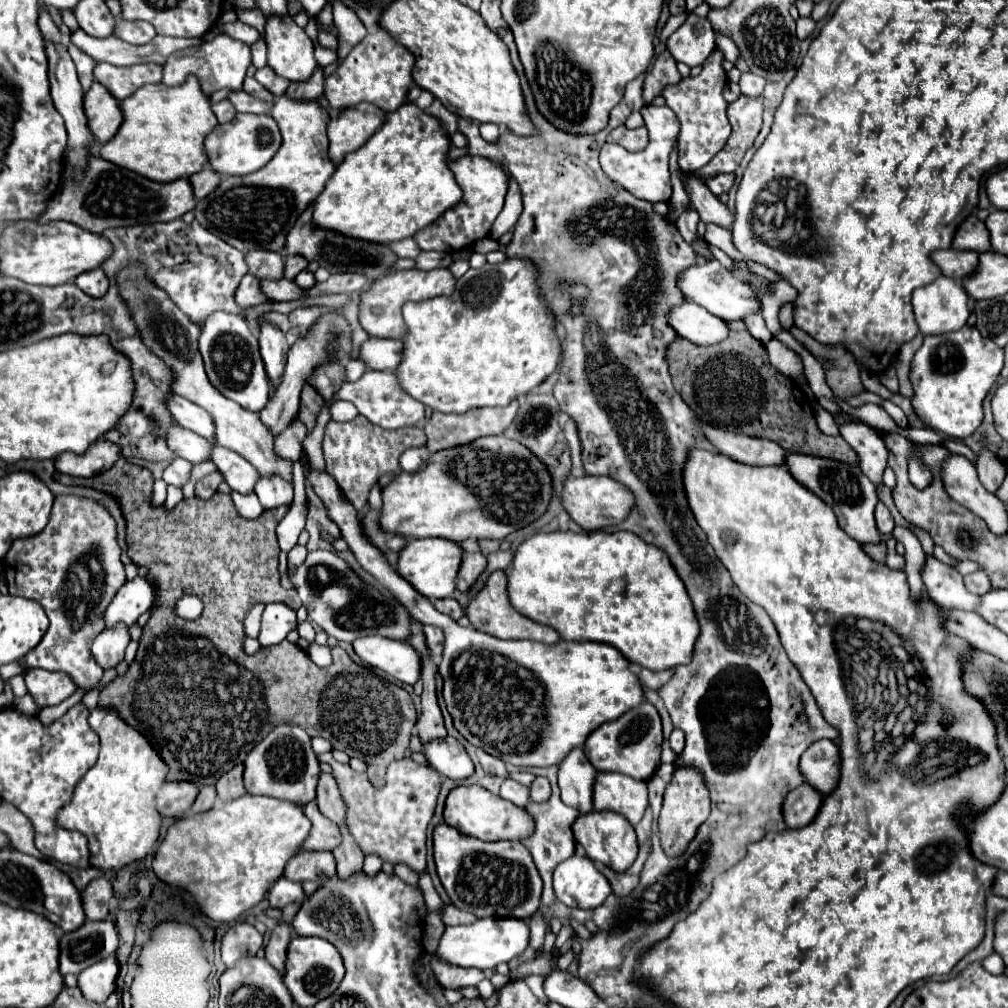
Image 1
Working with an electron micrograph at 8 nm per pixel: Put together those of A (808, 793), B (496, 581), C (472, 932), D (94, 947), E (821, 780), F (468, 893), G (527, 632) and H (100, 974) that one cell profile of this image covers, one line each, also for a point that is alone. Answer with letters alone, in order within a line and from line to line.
A
B G
C
D
E
F
H

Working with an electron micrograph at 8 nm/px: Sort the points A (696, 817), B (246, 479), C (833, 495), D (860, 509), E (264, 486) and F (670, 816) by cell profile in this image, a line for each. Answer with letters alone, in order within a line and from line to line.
A F
B
C D
E

